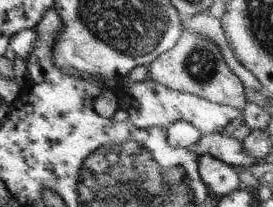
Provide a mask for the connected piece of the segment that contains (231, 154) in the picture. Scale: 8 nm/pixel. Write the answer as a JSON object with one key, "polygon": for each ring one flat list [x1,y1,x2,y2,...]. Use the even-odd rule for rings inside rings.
{"polygon":[[221,132,201,135,195,144,188,146,188,149,193,151,196,156,201,153,210,154,232,167,249,167,256,164,256,158,244,151,242,141,225,136]]}

